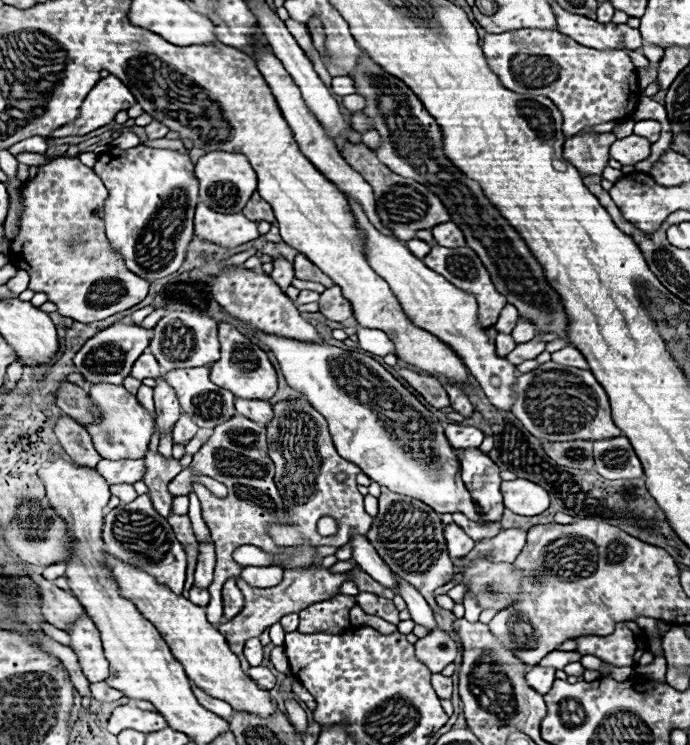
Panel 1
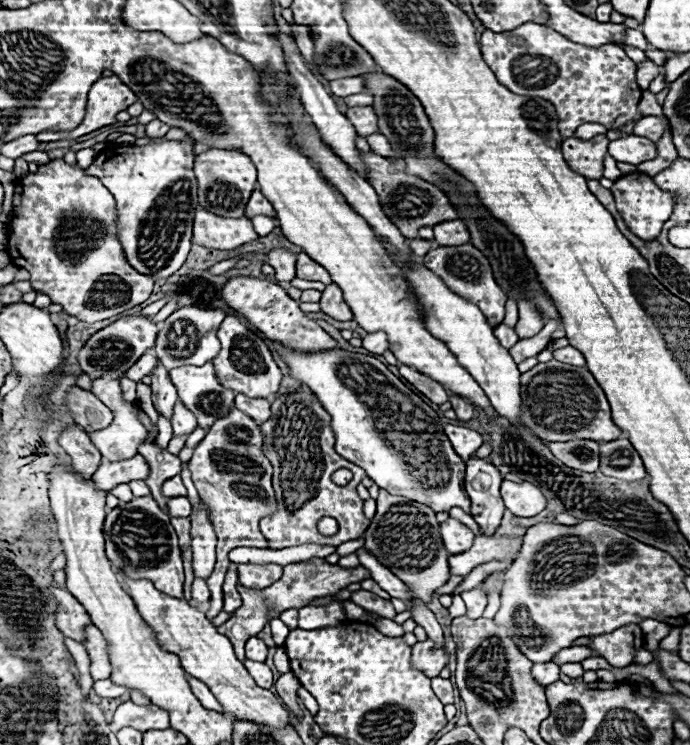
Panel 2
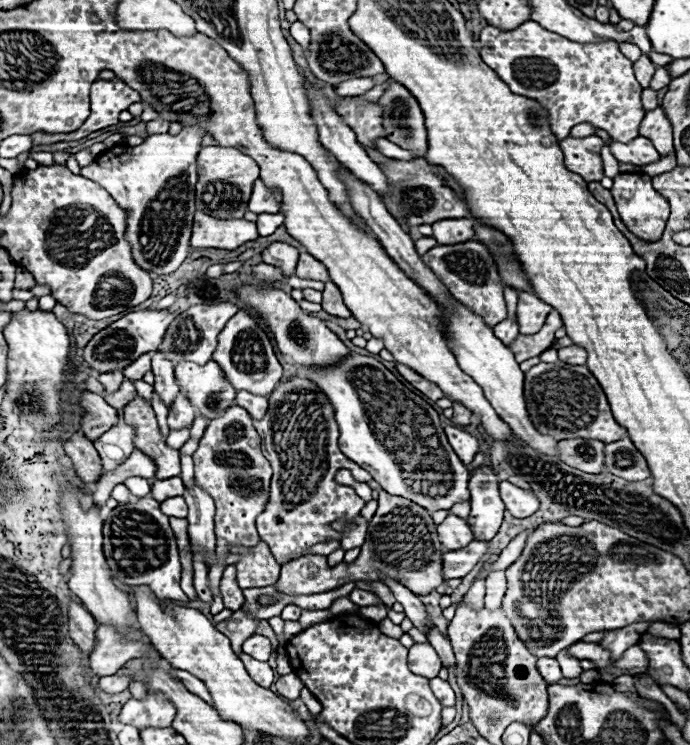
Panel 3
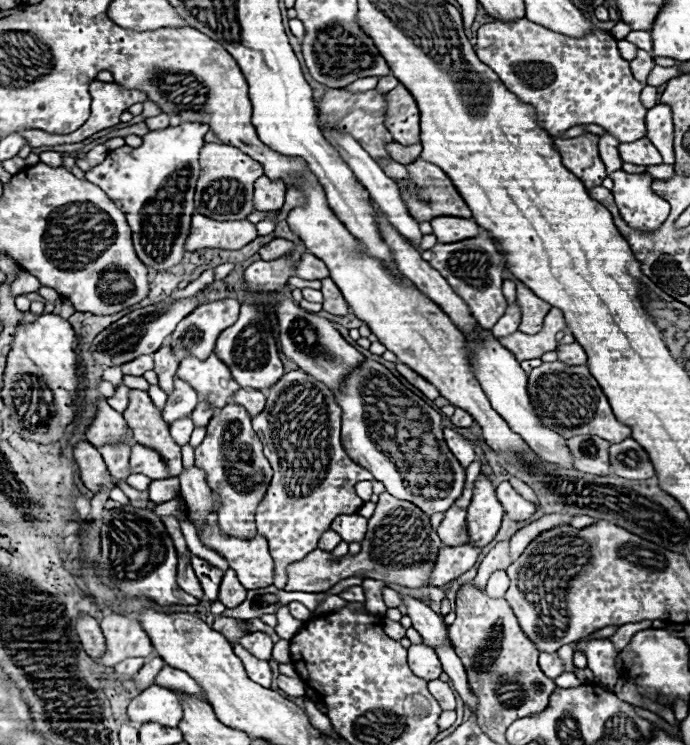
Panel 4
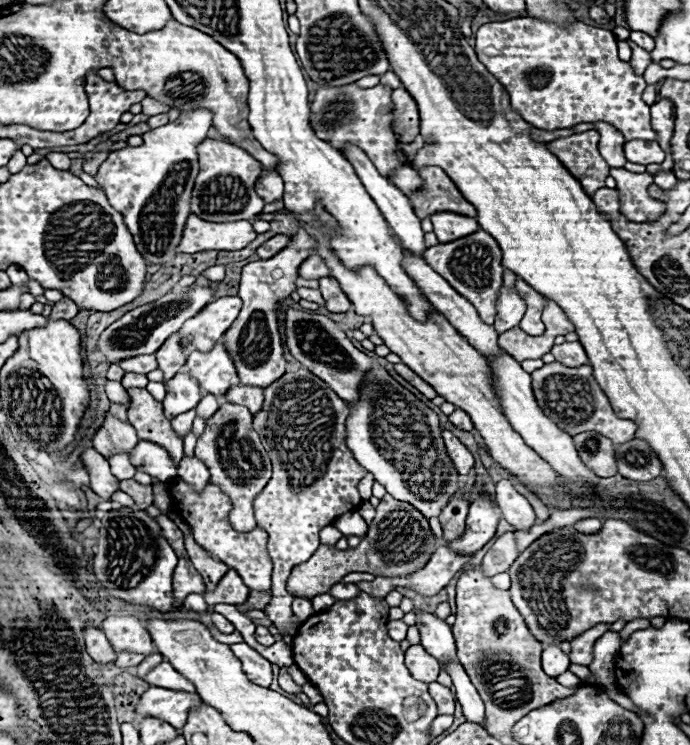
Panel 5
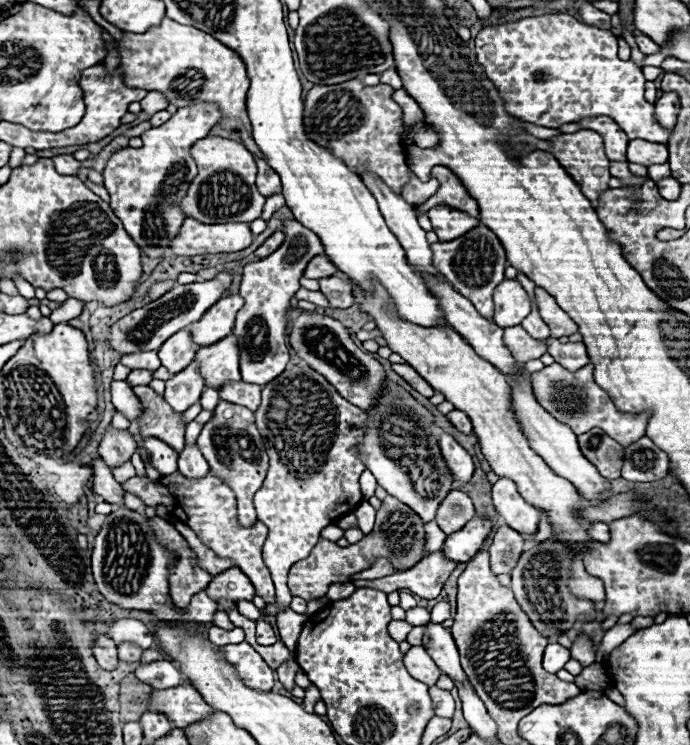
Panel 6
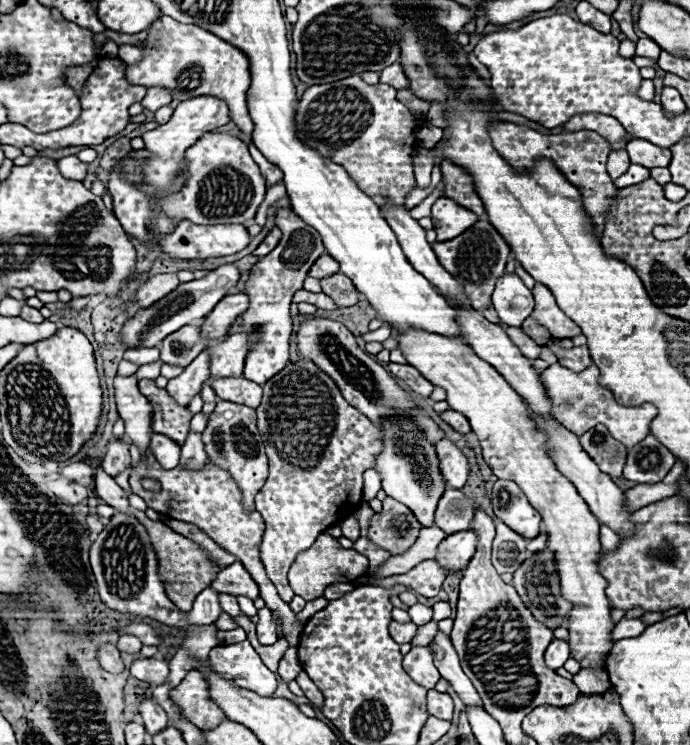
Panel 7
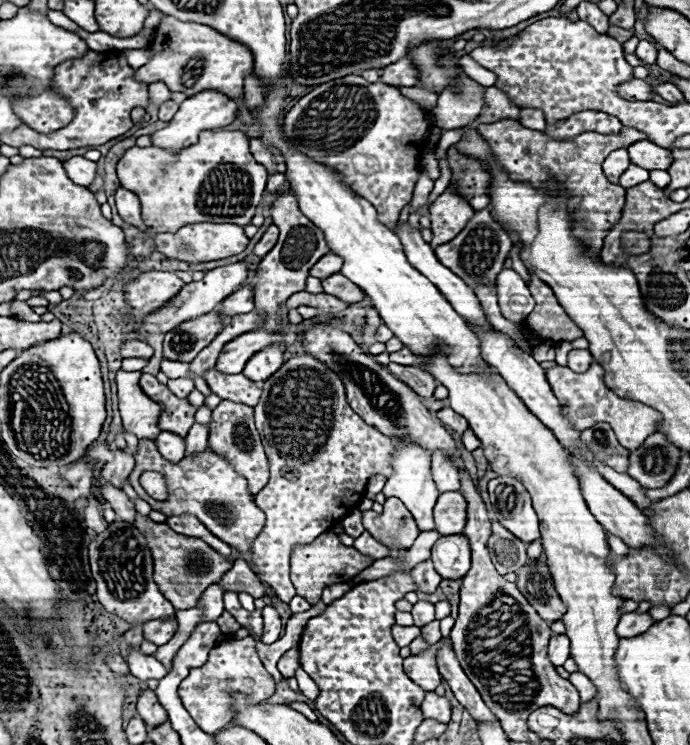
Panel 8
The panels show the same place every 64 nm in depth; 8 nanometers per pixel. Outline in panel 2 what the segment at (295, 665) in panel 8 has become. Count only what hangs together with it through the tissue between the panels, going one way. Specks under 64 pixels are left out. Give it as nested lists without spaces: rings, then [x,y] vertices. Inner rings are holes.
[[[288,672],[288,674],[282,674],[278,680],[276,680],[276,692],[278,692],[278,696],[284,700],[284,704],[288,706],[288,710],[292,710],[298,718],[302,716],[302,712],[300,712],[300,708],[298,708],[298,688],[300,688],[300,680],[292,674],[292,672]]]

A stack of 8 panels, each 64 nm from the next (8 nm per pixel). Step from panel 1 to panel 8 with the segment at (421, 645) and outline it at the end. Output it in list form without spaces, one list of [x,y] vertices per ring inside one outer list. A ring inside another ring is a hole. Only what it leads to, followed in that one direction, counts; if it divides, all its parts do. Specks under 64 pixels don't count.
[[[441,638],[441,640],[430,646],[430,650],[426,650],[424,654],[418,656],[408,656],[404,660],[404,670],[408,674],[408,678],[412,678],[412,682],[416,682],[424,692],[428,690],[436,690],[436,686],[440,684],[440,674],[436,668],[436,654],[443,645],[452,645],[449,638]]]

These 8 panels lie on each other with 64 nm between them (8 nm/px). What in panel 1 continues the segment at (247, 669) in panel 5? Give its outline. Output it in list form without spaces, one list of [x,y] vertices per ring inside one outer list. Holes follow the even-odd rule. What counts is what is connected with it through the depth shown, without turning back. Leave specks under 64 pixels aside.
[[[250,666],[250,676],[258,682],[258,686],[262,686],[264,690],[272,690],[276,686],[276,676],[270,672],[270,668],[266,666]]]

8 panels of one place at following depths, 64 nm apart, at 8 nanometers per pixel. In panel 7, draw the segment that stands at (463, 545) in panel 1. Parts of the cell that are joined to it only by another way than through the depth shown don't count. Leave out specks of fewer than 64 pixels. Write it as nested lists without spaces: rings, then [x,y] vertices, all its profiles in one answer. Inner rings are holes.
[[[446,490],[436,508],[436,526],[446,534],[464,532],[470,528],[472,516],[472,500],[460,490]]]

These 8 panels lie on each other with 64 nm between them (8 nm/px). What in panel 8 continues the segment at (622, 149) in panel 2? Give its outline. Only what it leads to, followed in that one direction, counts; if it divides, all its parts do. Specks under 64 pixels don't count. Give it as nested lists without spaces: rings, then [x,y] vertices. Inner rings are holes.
[[[640,140],[628,146],[632,164],[646,170],[668,170],[674,162],[674,156],[668,148],[662,148],[650,140]]]

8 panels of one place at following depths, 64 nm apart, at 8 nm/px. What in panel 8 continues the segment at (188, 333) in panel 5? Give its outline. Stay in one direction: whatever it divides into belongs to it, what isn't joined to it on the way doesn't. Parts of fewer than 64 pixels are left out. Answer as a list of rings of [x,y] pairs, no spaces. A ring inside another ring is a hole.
[[[254,284],[240,288],[236,294],[230,294],[222,304],[222,318],[228,322],[236,314],[244,314],[254,308]]]

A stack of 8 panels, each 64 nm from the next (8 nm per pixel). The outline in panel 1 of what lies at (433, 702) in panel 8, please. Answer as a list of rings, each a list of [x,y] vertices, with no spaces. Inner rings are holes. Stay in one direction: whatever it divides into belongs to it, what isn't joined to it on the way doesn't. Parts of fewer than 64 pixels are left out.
[[[432,674],[432,686],[442,700],[450,700],[452,696],[452,678],[442,676],[442,674]]]

